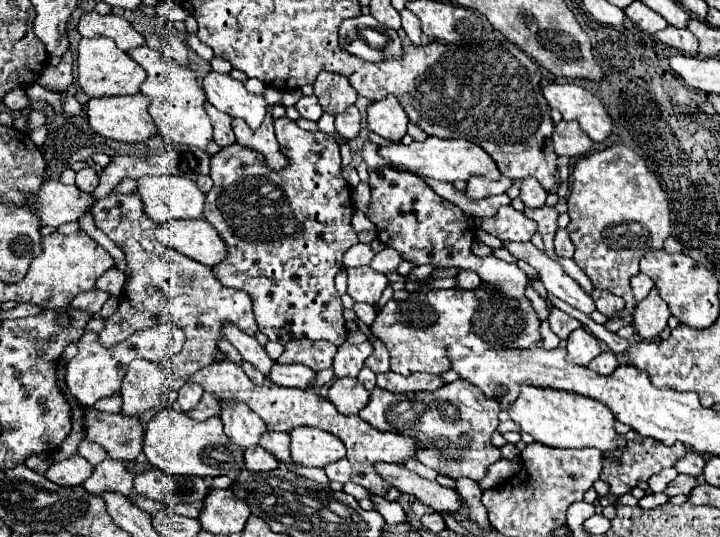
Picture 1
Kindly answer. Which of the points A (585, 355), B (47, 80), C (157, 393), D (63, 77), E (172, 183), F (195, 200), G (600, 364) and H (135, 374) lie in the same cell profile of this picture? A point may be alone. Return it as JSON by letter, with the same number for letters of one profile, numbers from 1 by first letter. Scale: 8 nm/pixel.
{"A":1,"B":2,"C":3,"D":2,"E":4,"F":4,"G":5,"H":3}

